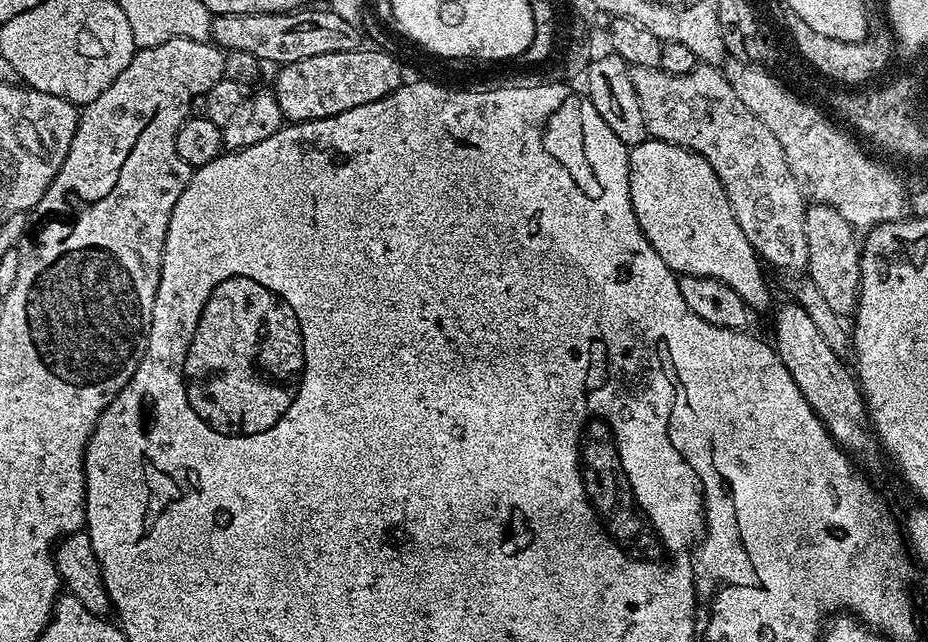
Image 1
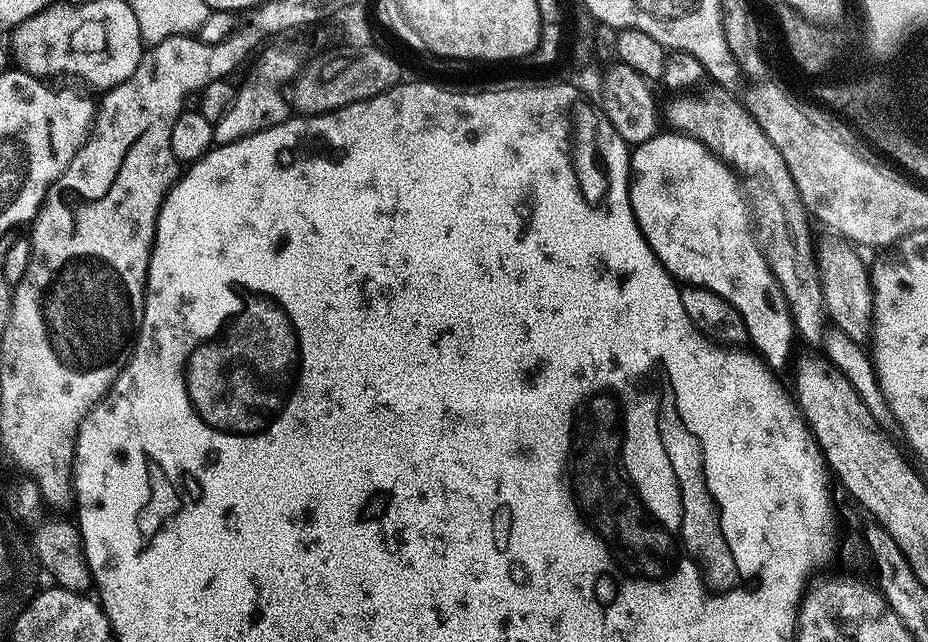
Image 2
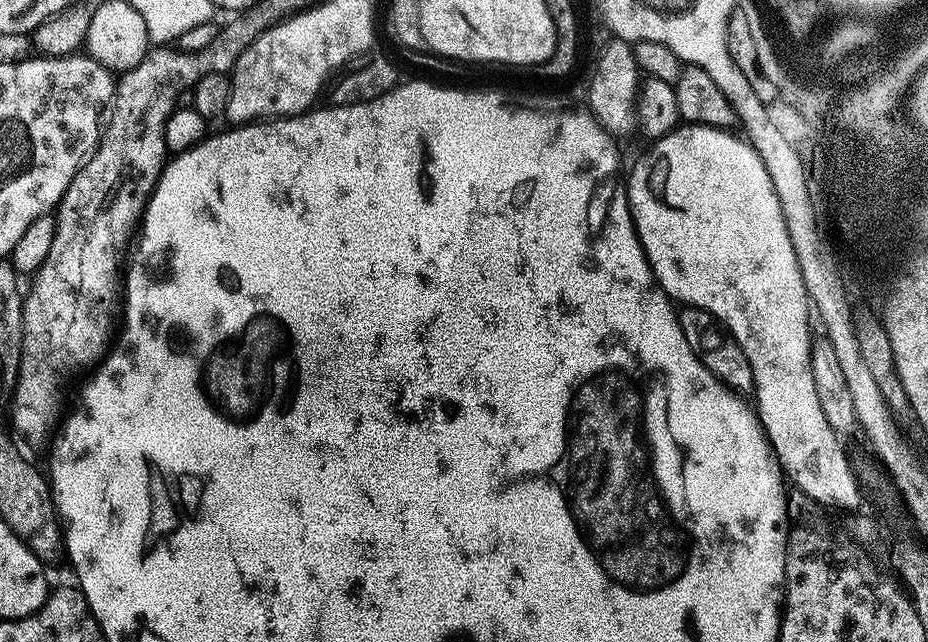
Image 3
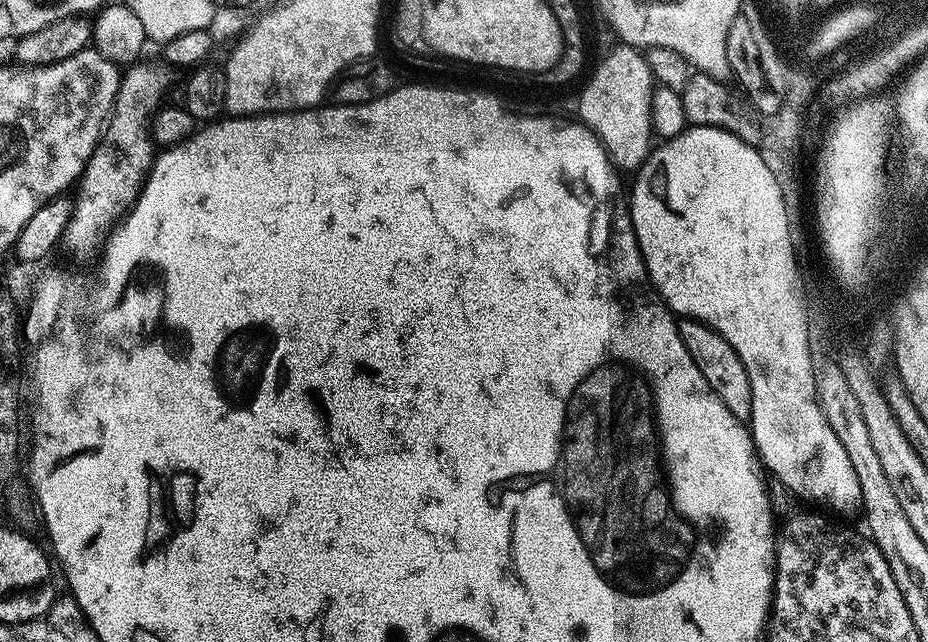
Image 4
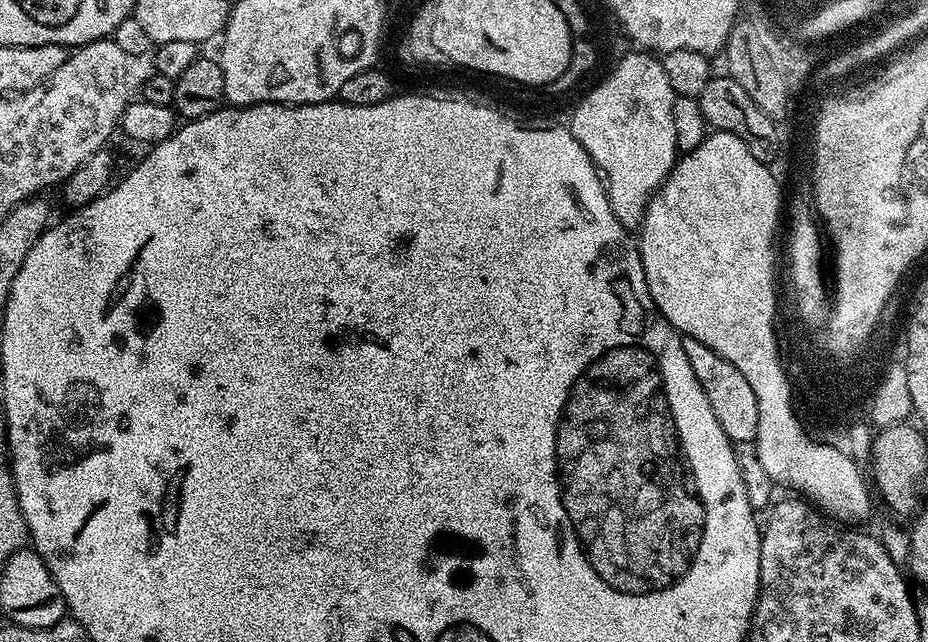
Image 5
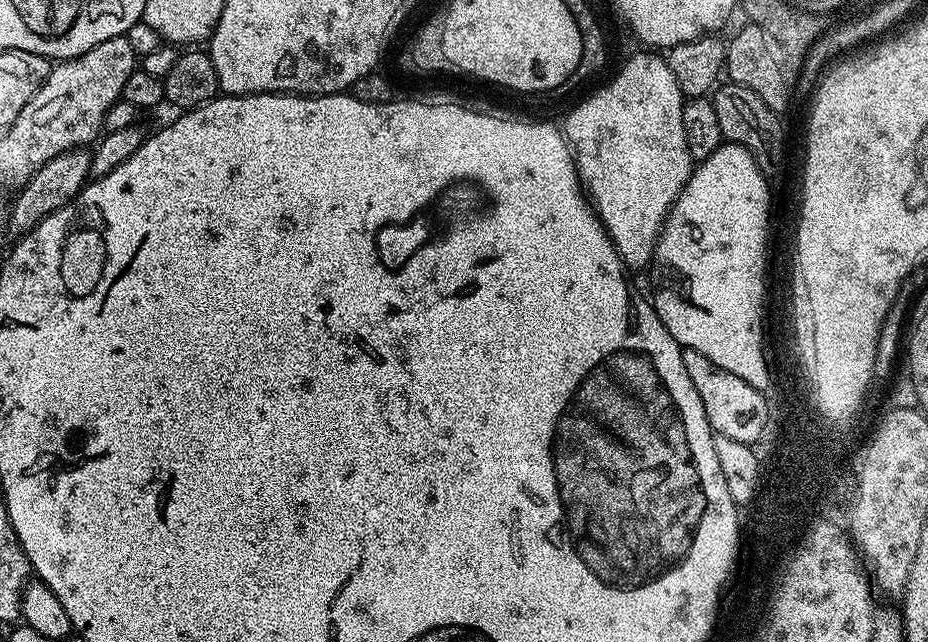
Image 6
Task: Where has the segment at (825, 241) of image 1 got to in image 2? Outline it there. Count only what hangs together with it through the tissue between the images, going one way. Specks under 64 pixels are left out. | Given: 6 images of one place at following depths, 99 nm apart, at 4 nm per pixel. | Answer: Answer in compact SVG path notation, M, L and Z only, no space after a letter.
M836 243L840 244L828 244L818 254L822 261L820 285L824 291L824 301L828 307L831 323L846 334L850 334L850 338L854 338L854 342L864 344L873 339L870 268L869 265L864 265L863 258L856 253L859 251L851 243Z

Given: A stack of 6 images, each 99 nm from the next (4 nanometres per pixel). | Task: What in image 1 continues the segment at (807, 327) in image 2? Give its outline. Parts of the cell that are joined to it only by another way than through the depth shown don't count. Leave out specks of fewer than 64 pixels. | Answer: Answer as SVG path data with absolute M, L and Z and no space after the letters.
M701 63L686 74L672 75L661 67L633 65L631 81L638 95L639 105L642 106L649 137L680 145L706 158L706 162L710 162L710 166L718 174L738 226L742 226L742 234L746 234L756 255L767 263L769 260L778 270L803 273L808 266L806 197L794 174L790 174L790 166L786 162L786 154L782 154L782 146L778 146L778 138L774 138L774 134L770 134L770 130L766 130L766 126L762 126L762 122L758 122L758 118L754 118L754 114L746 110L746 106L742 106L738 94L730 90L730 82L726 82L723 71L711 64Z

